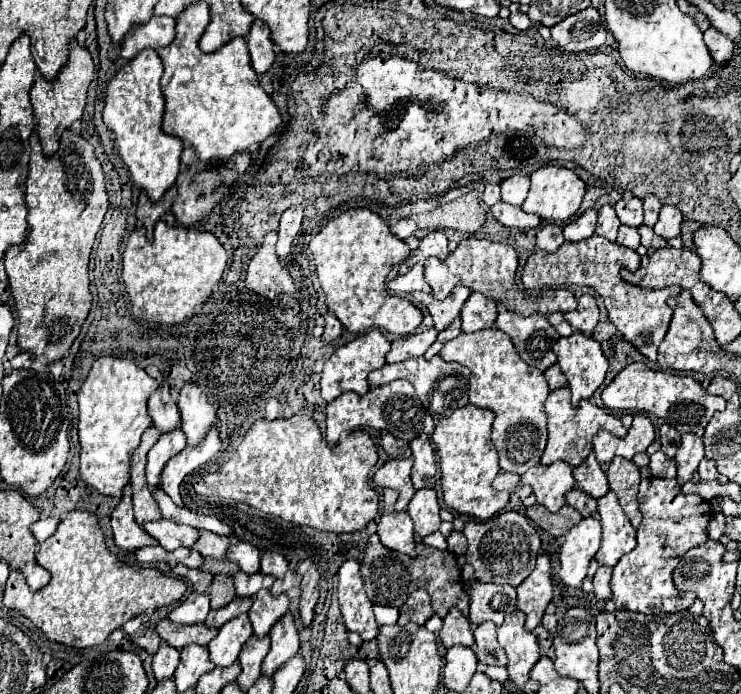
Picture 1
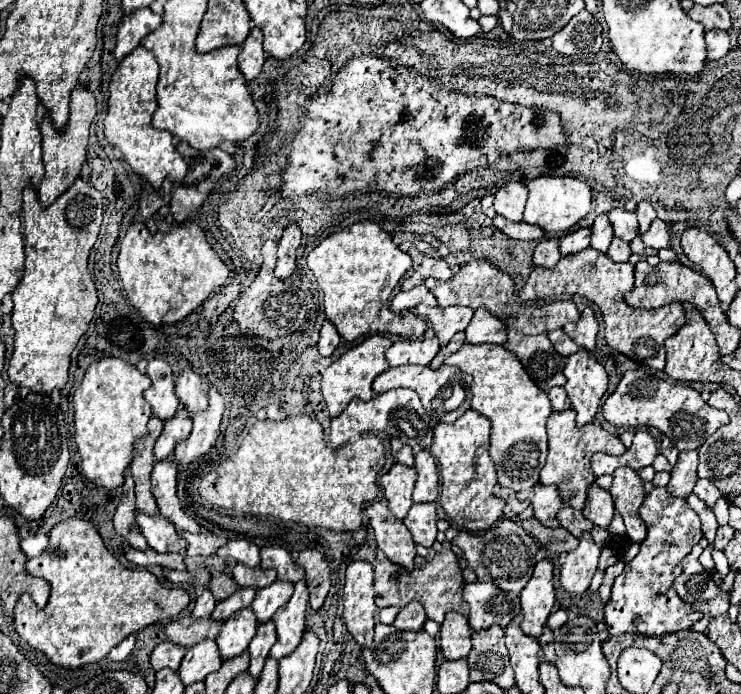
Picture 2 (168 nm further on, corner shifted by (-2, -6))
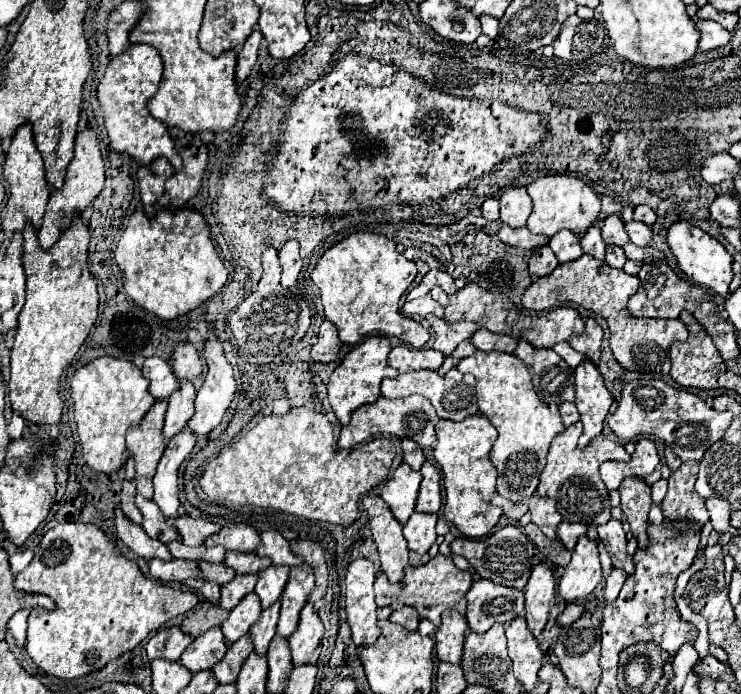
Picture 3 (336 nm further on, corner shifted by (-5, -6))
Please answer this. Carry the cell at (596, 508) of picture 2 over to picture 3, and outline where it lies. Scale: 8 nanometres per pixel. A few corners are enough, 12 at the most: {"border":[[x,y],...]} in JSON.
{"border":[[611,518],[597,524],[599,540],[609,552],[613,566],[627,560],[625,530]]}

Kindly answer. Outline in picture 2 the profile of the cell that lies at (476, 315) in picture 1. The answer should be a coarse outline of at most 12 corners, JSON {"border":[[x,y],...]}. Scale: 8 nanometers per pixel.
{"border":[[484,308],[466,328],[468,344],[506,344],[506,326]]}

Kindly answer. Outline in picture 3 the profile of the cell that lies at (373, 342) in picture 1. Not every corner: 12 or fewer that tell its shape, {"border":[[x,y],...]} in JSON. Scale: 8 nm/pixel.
{"border":[[369,336],[333,370],[327,392],[341,424],[379,398],[391,342]]}

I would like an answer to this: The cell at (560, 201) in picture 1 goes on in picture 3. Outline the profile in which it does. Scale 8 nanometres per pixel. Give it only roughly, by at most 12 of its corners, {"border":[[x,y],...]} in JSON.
{"border":[[553,174],[527,186],[527,228],[579,236],[601,202],[575,176]]}

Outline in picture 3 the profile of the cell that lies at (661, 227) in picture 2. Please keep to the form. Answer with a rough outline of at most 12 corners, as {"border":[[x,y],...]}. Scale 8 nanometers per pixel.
{"border":[[627,222],[629,240],[651,246],[653,228],[643,222]]}

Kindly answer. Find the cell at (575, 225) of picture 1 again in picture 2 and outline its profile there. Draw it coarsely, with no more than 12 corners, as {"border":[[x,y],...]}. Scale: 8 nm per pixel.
{"border":[[578,228],[560,238],[560,254],[578,254],[590,246],[590,230]]}

